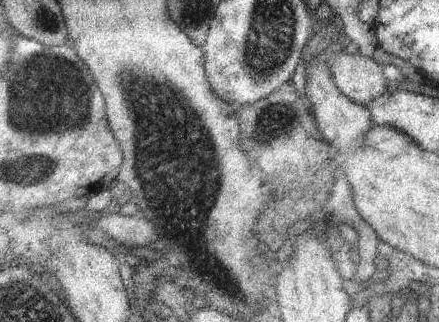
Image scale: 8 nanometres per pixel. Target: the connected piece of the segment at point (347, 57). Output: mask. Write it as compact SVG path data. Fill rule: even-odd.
M340 53L337 59L333 55L331 71L335 71L339 89L355 103L366 106L387 92L387 79L381 65L359 53Z

